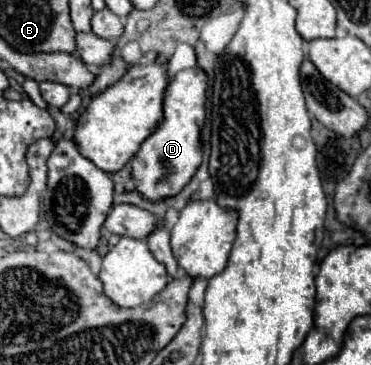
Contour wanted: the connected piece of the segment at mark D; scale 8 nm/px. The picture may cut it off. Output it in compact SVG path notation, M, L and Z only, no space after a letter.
M191 67L179 71L167 91L165 91L165 117L157 131L147 137L131 159L133 179L137 191L151 199L161 201L165 197L177 195L201 165L201 127L205 123L205 93L207 93L207 73L201 67Z

